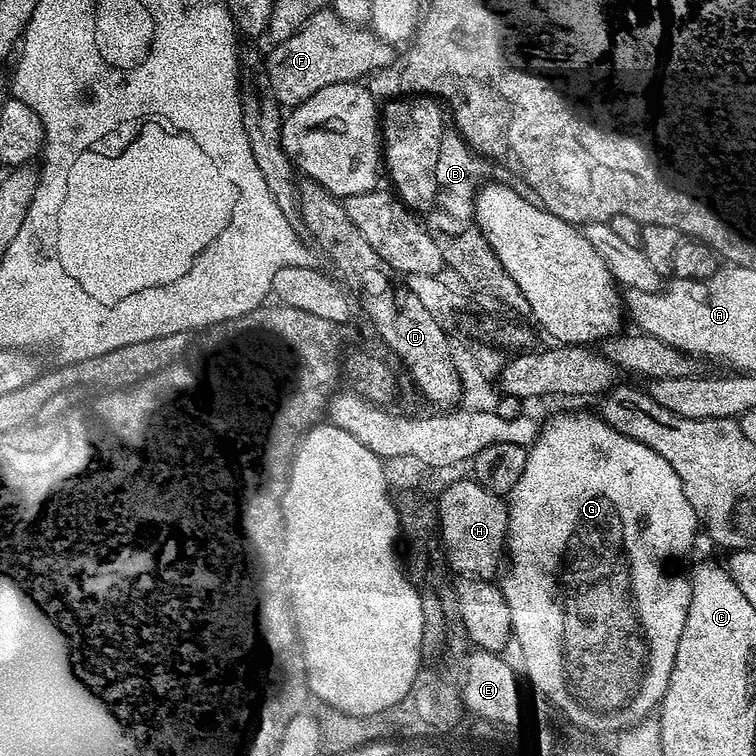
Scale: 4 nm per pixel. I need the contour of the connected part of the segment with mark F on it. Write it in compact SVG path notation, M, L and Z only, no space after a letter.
M330 10L314 14L290 38L279 41L272 53L266 56L266 71L270 86L274 86L274 98L285 109L297 108L310 94L322 90L322 86L334 86L347 80L359 81L379 68L392 64L393 45L378 38L376 33L364 26L342 22Z

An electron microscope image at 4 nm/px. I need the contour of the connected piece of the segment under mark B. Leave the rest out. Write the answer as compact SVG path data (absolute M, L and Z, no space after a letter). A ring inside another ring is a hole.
M445 107L439 111L440 139L434 164L434 197L431 209L433 227L446 234L461 234L475 225L476 193L489 183L495 176L495 163L479 153L475 153L461 138L456 125L453 124L451 113ZM436 214L436 215L435 215Z

